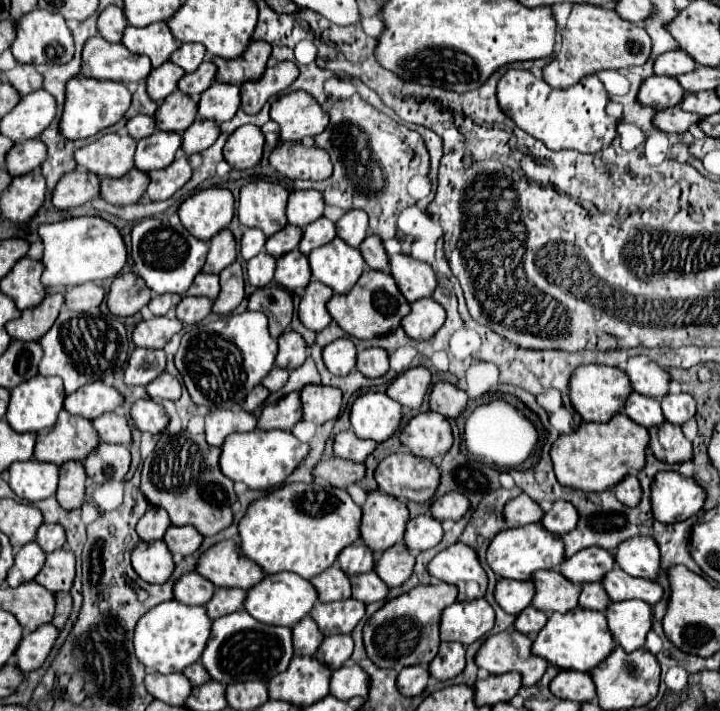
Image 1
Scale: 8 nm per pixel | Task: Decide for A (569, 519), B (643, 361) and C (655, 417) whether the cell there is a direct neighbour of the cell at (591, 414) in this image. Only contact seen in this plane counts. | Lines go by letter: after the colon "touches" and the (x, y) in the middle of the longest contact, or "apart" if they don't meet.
A: apart
B: touches (628, 379)
C: touches (624, 400)

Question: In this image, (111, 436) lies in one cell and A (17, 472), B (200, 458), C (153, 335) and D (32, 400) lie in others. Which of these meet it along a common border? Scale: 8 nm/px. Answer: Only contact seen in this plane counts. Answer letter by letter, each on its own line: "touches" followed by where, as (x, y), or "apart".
A: apart
B: apart
C: apart
D: apart

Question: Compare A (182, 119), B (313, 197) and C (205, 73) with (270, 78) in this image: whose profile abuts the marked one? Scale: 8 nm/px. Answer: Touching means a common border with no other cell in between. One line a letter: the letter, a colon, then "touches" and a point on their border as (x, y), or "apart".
A: apart
B: apart
C: apart

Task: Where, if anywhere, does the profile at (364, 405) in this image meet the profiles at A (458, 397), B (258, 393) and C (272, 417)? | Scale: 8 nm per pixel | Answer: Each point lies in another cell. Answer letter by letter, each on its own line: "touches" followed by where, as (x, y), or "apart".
A: apart
B: apart
C: apart

